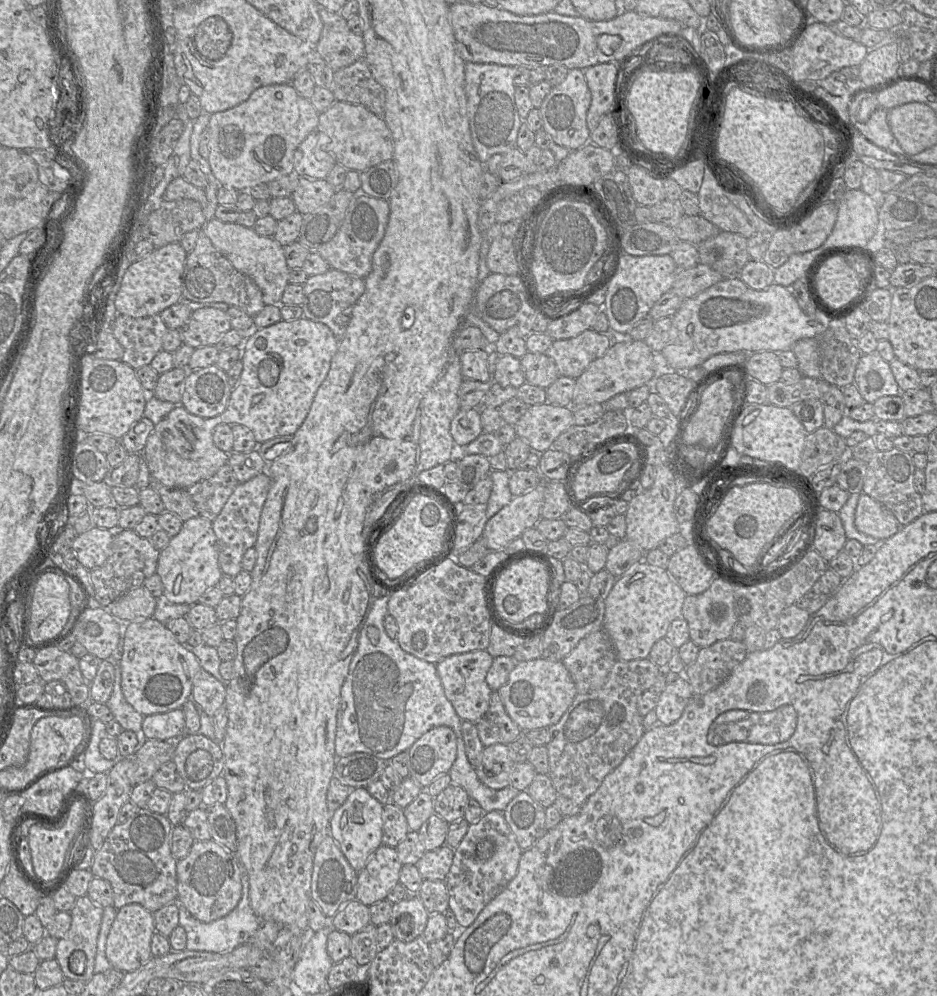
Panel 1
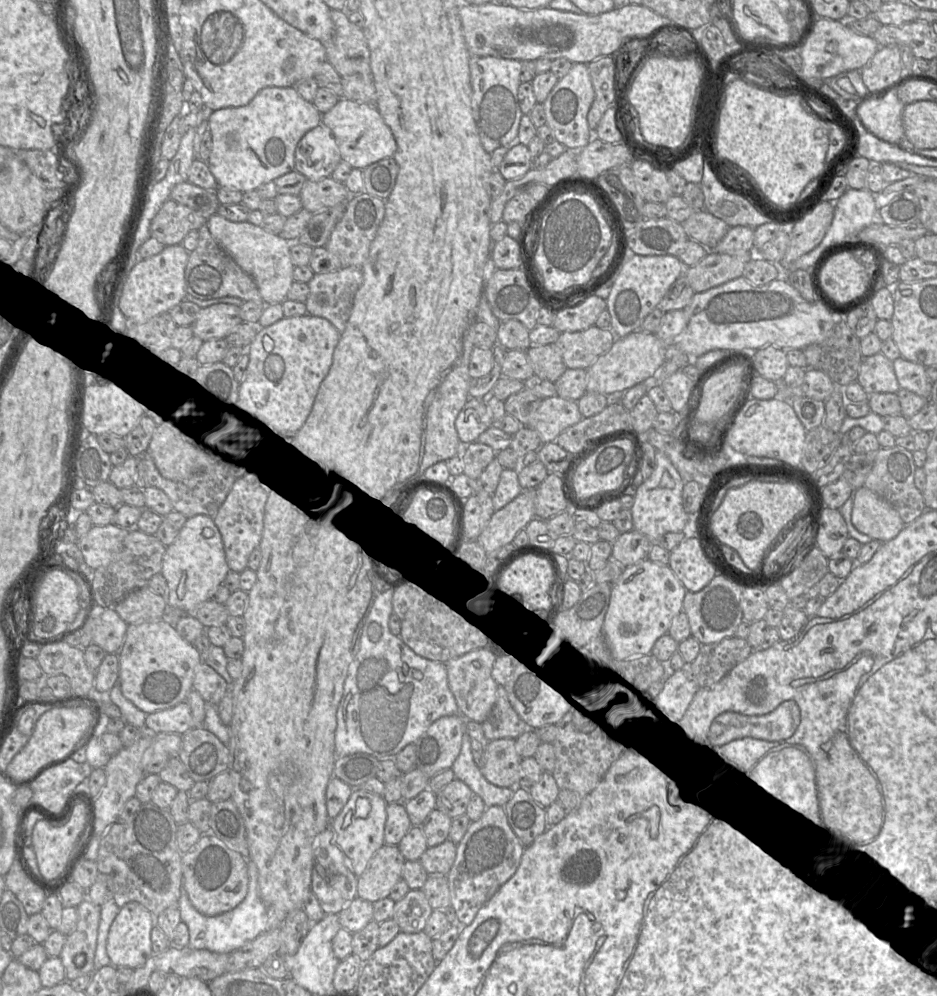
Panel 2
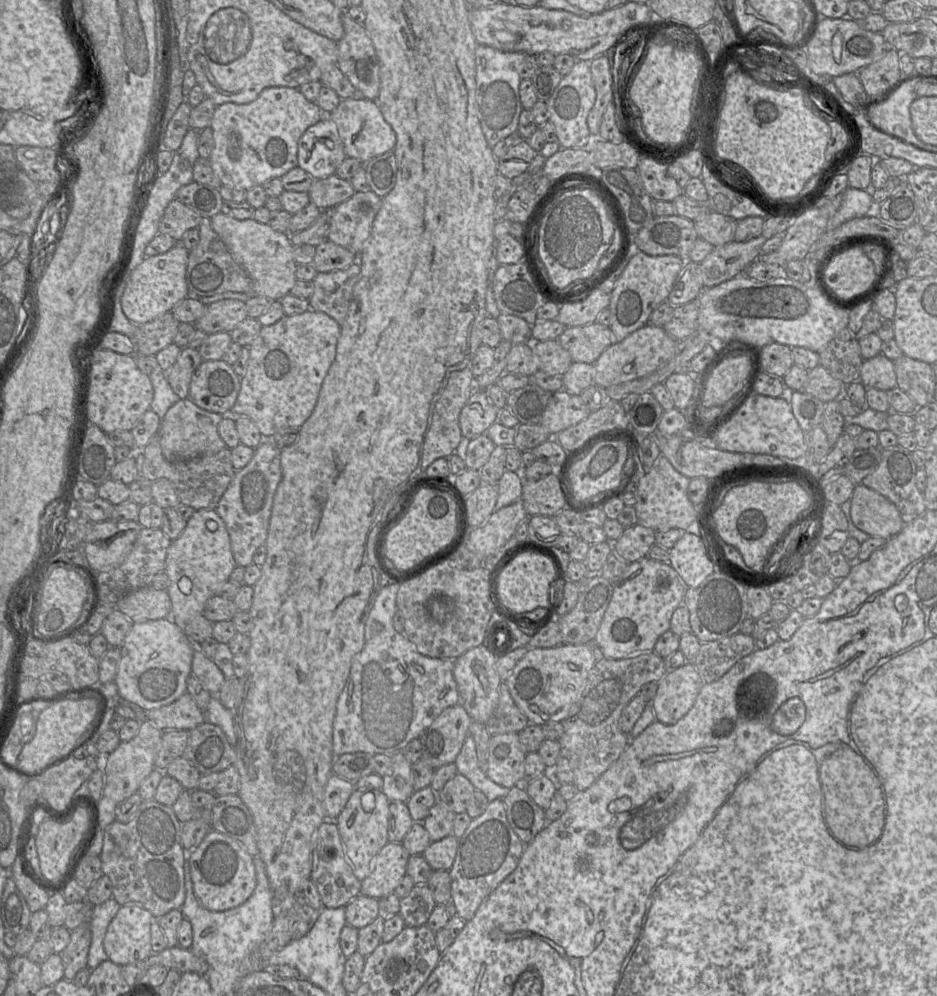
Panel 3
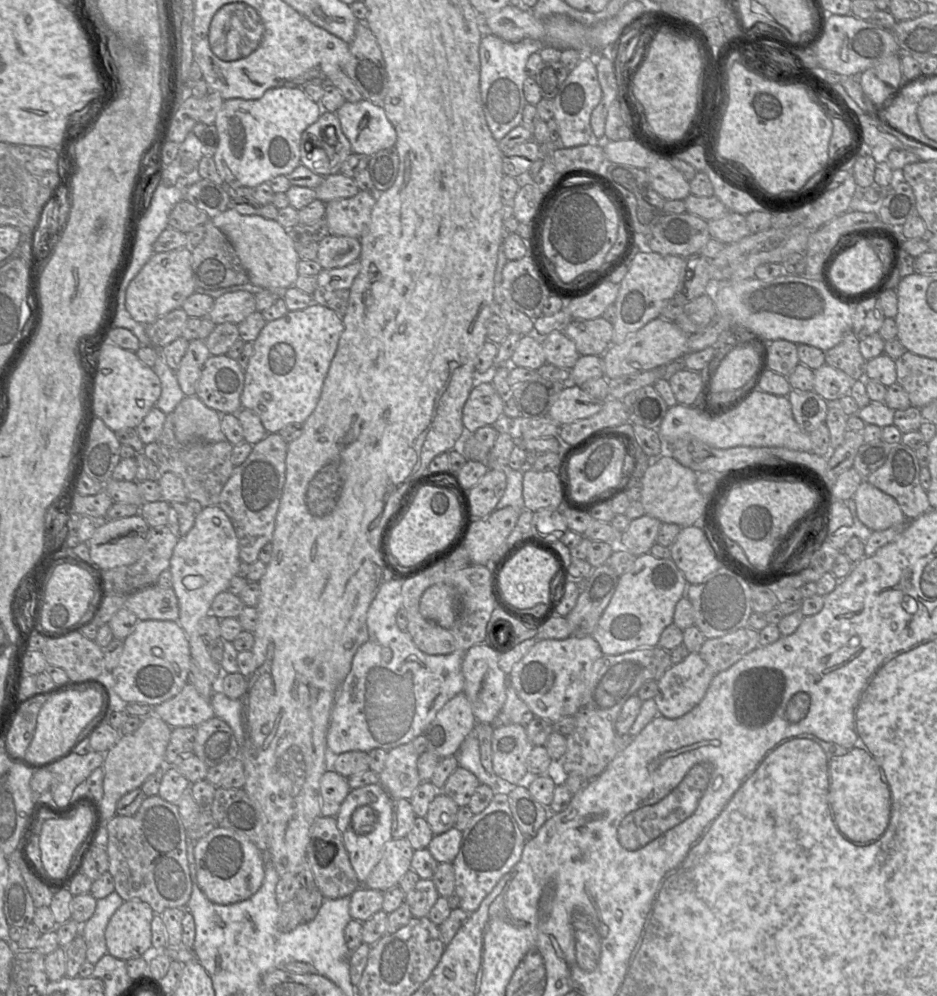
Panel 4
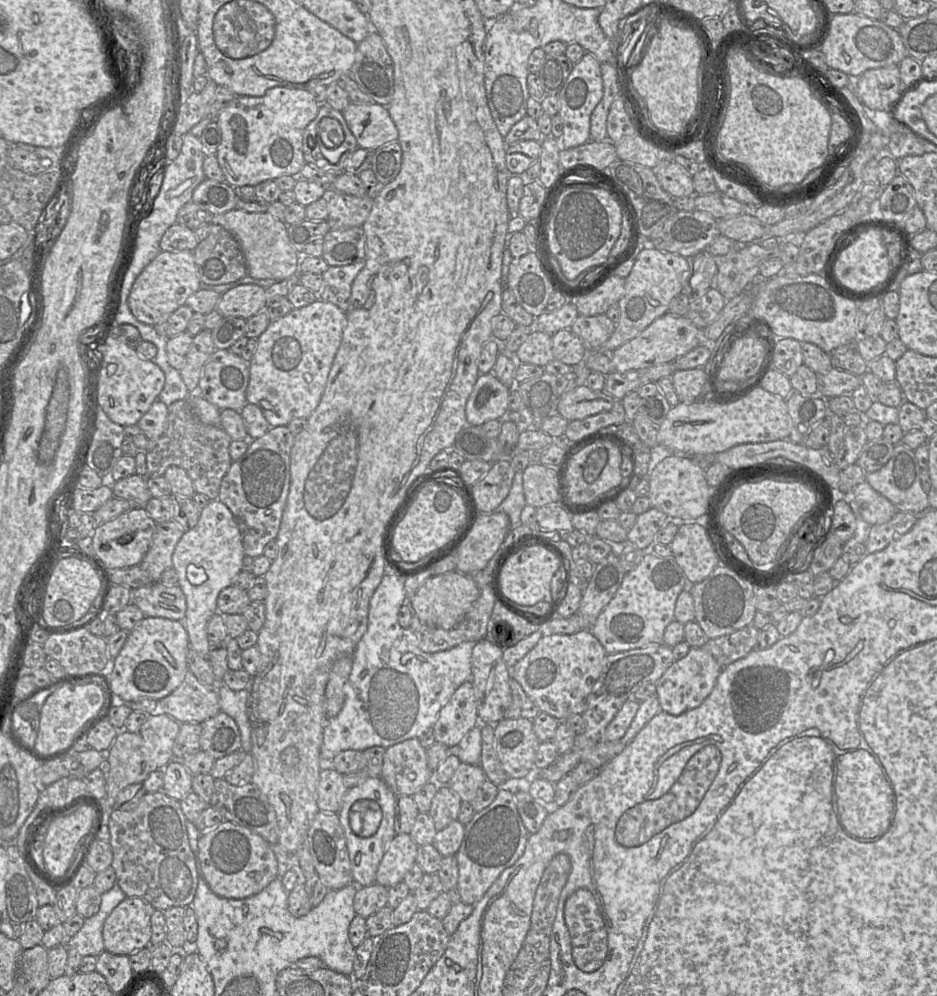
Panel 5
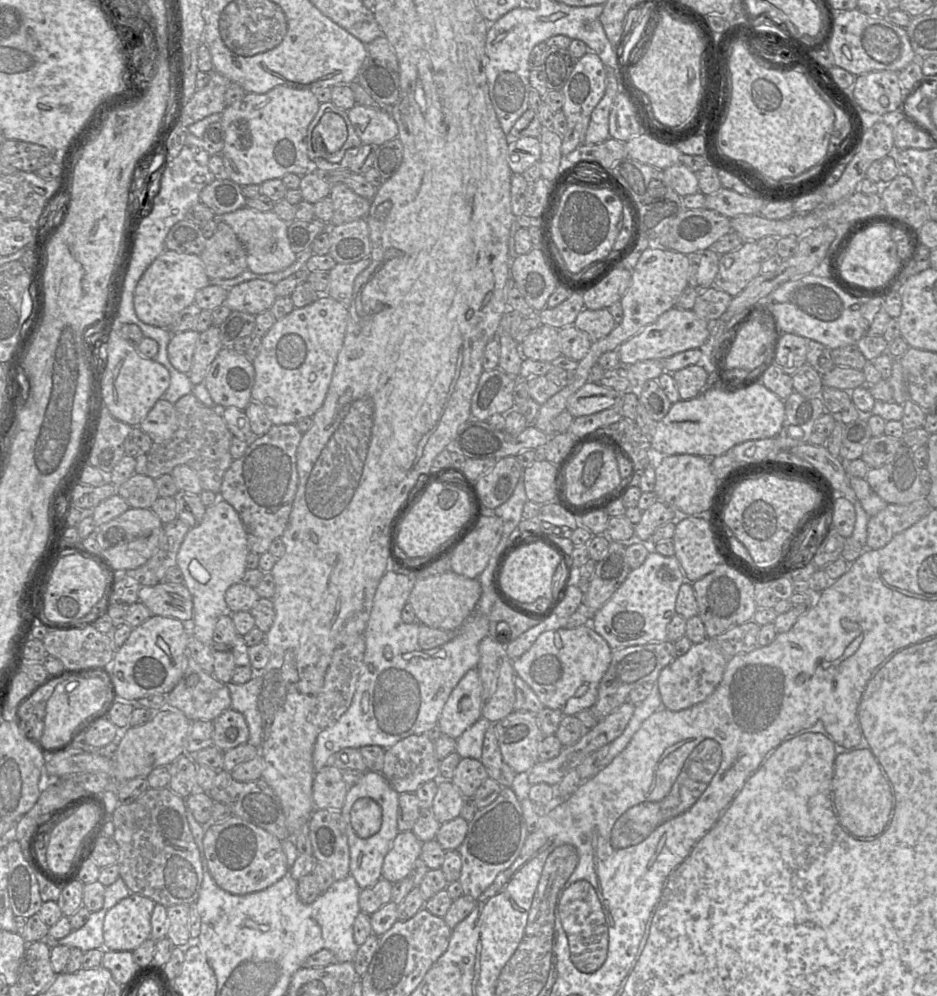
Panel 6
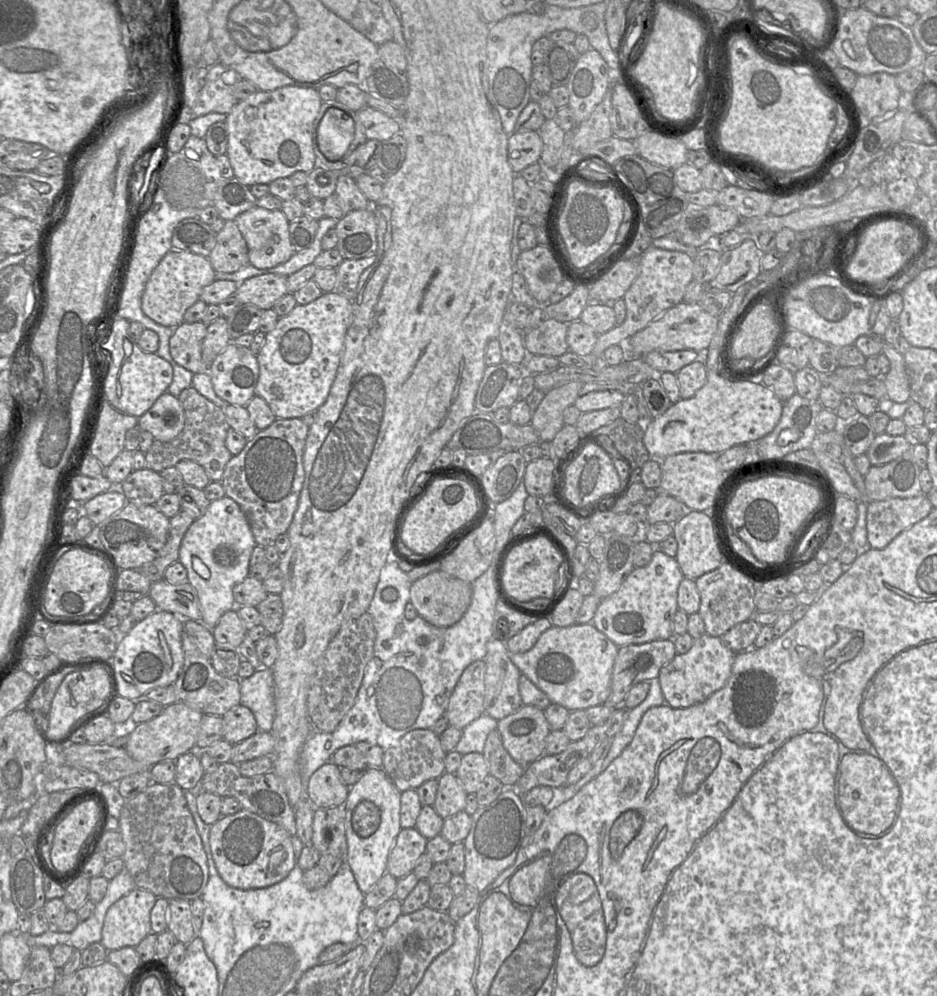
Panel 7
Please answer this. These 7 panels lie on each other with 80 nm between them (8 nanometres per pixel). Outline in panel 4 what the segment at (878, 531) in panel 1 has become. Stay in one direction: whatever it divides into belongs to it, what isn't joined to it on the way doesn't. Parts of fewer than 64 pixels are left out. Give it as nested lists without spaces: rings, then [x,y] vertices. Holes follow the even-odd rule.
[[[863,480],[853,500],[859,520],[872,531],[881,531],[907,520],[890,495]]]

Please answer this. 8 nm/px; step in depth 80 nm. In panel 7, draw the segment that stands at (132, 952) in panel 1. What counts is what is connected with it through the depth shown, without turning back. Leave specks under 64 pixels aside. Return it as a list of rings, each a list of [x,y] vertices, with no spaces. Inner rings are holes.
[[[135,888],[112,904],[105,916],[100,943],[107,951],[136,947],[151,930],[150,913],[157,897]]]

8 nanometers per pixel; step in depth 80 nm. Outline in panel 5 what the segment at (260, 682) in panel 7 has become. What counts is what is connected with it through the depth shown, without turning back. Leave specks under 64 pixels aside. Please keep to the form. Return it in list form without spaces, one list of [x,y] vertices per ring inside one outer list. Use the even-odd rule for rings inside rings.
[[[223,681],[218,684],[220,710],[232,717],[240,731],[241,749],[250,753],[252,743],[250,737],[249,720],[247,716],[247,689],[232,690]]]

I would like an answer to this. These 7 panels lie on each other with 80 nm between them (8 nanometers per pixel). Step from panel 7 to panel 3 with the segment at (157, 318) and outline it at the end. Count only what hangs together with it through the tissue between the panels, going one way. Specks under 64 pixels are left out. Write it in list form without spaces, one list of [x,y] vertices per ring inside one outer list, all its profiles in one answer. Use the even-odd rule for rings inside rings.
[[[177,243],[167,252],[145,257],[132,271],[122,294],[121,307],[125,316],[134,324],[144,324],[171,311],[188,295],[186,282],[187,250]]]

